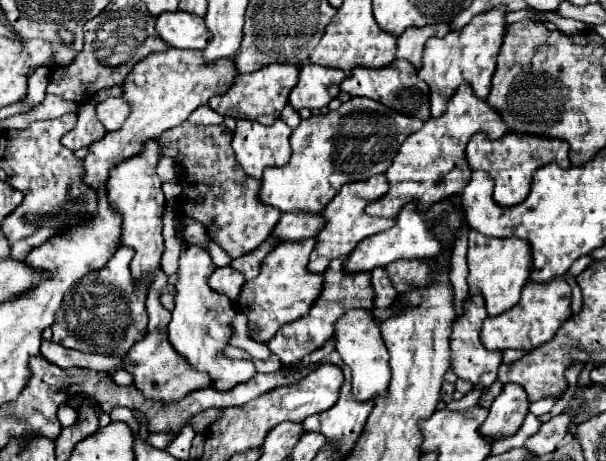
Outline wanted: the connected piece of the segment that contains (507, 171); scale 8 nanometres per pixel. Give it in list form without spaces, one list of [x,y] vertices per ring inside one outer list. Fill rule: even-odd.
[[[477,132],[477,134],[473,134],[473,138],[467,144],[465,158],[467,158],[471,172],[481,170],[493,178],[493,182],[497,184],[493,190],[493,200],[499,206],[515,206],[527,198],[529,188],[531,188],[531,176],[539,166],[545,166],[549,162],[557,162],[561,168],[571,166],[567,152],[569,152],[569,144],[563,140],[547,140],[547,138],[537,138],[533,134],[520,136],[511,132],[499,140],[487,140],[485,132]],[[551,146],[559,146],[559,150],[555,150]],[[547,148],[551,148],[553,156],[551,154],[547,156]]]

